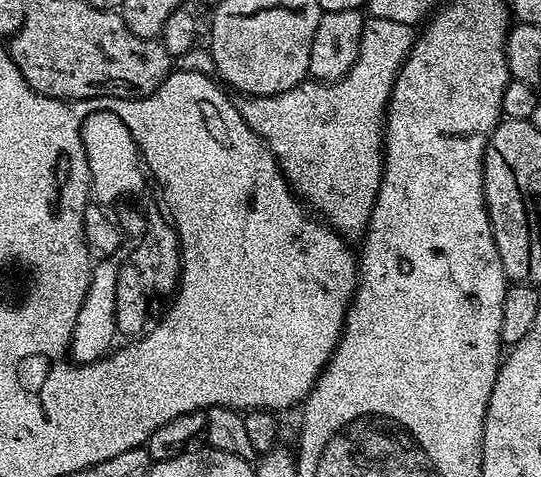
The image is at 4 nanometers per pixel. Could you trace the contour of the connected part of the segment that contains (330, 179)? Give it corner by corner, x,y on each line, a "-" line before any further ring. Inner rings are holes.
370,16
362,26
358,56
340,80
303,82
279,96
246,96
244,102
238,104
244,122
248,122
282,165
282,174
291,188
343,238
361,237
370,227
372,206
382,181
386,103
390,101
398,72
415,42
414,31
404,22

